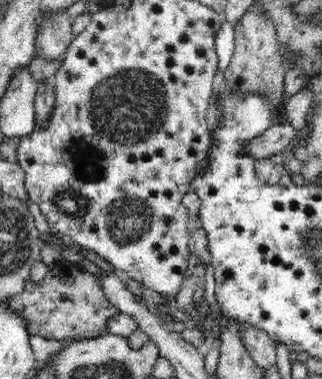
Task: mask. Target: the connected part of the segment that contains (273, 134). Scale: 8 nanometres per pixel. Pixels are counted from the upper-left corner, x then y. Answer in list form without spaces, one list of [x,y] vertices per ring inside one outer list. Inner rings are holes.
[[[288,121],[270,126],[262,135],[250,139],[242,145],[242,152],[256,159],[269,158],[276,153],[282,153],[294,137],[296,129]]]

